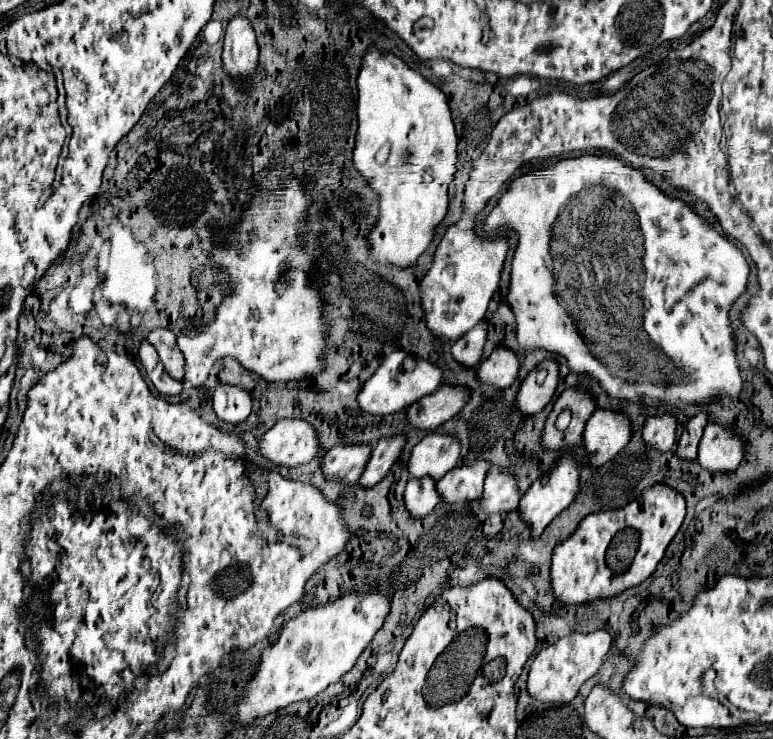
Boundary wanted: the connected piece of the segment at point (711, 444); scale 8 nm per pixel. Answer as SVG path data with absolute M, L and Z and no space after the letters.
M706 425L704 437L698 447L698 465L716 475L716 473L732 473L744 455L744 443L720 425Z

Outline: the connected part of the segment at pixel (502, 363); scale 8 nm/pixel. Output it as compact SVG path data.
M494 349L494 353L480 363L476 369L476 379L480 385L492 385L496 391L504 391L516 381L520 369L518 357L508 349Z

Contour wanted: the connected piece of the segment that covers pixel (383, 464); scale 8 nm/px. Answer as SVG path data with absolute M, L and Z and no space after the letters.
M396 435L392 439L380 439L370 453L370 461L366 463L366 469L362 471L360 481L356 483L360 489L372 489L374 485L378 485L386 473L390 471L390 467L394 465L394 461L400 455L400 449L404 445L404 437Z

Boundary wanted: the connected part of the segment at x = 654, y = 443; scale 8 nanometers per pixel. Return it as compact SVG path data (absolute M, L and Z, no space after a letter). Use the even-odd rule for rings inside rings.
M672 415L650 417L642 429L642 441L646 449L668 453L676 441L676 419Z

